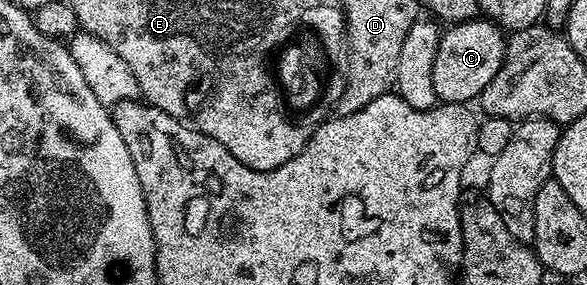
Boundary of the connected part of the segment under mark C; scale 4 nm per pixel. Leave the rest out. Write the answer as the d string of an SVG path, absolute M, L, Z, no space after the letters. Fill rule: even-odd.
M476 18L450 25L440 35L437 58L433 58L433 90L436 97L445 104L474 101L485 86L493 82L493 74L501 70L504 47L504 29L490 19Z

